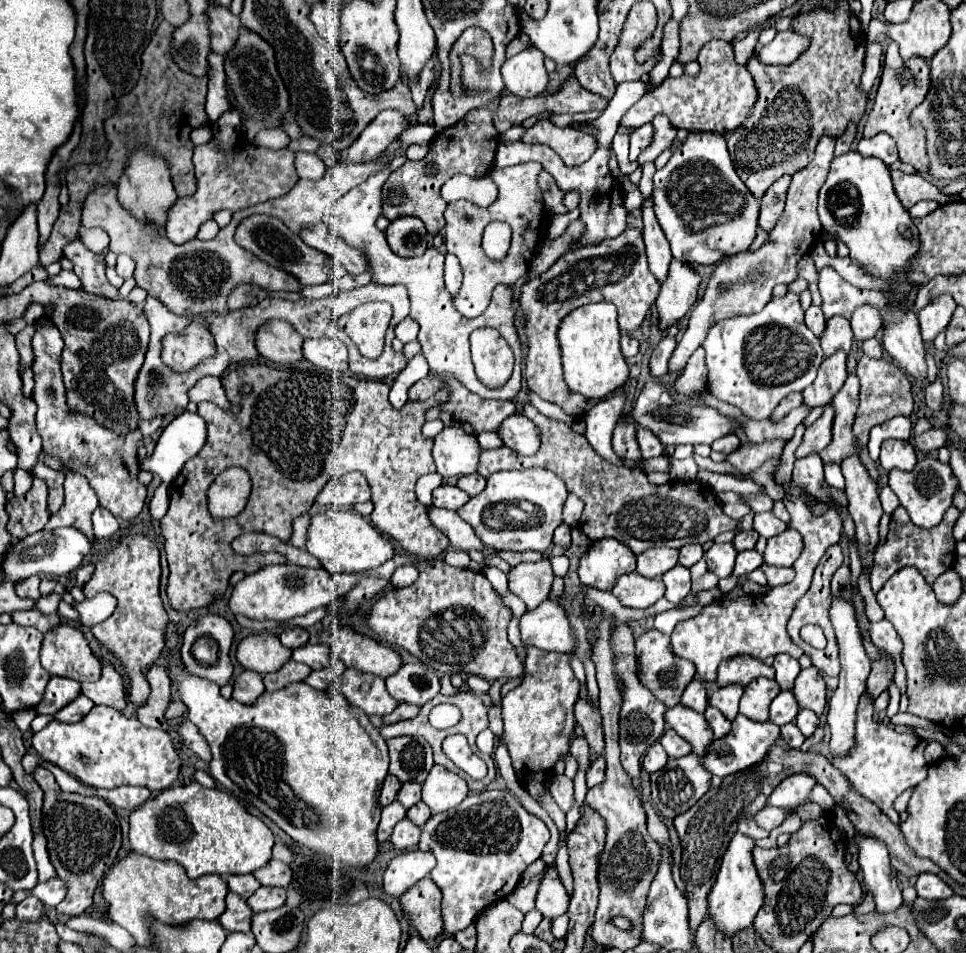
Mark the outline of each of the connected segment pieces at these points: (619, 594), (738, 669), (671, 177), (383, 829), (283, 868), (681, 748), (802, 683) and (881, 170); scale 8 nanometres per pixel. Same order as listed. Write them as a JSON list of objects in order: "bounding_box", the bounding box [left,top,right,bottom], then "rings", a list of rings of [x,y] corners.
[{"bounding_box":[612,571,664,609],"rings":[[[634,571],[634,573],[622,575],[616,581],[612,593],[624,607],[646,609],[664,597],[664,583],[662,579],[646,579]]]},{"bounding_box":[716,655,774,687],"rings":[[[736,655],[736,657],[720,663],[716,681],[718,681],[718,685],[740,683],[746,687],[756,677],[774,679],[774,667],[768,667],[764,661],[748,657],[748,655]]]},{"bounding_box":[652,133,760,265],"rings":[[[688,133],[686,141],[674,149],[666,167],[656,171],[652,197],[658,223],[670,241],[672,255],[690,265],[714,265],[724,257],[746,251],[759,229],[760,200],[748,193],[748,187],[740,181],[726,149],[726,139],[718,133]]]},{"bounding_box":[378,801,406,841],"rings":[[[392,801],[390,805],[382,807],[382,819],[380,819],[380,825],[378,825],[378,841],[386,841],[390,835],[392,835],[392,829],[398,821],[402,821],[406,817],[406,809],[398,803],[398,801]]]},{"bounding_box":[252,859,292,887],"rings":[[[272,859],[268,865],[264,865],[264,869],[258,869],[252,875],[266,887],[288,887],[288,883],[292,879],[290,867],[276,859]]]},{"bounding_box":[660,729,692,757],"rings":[[[668,729],[662,737],[660,737],[662,747],[666,749],[668,757],[684,757],[692,751],[692,745],[688,745],[688,741],[684,741],[674,729]]]},{"bounding_box":[794,667,826,715],"rings":[[[816,667],[802,669],[794,681],[794,695],[802,709],[812,709],[814,713],[822,715],[826,705],[826,685]]]},{"bounding_box":[818,151,918,279],"rings":[[[848,151],[832,159],[828,179],[818,197],[818,217],[826,231],[836,233],[848,245],[850,259],[878,279],[892,279],[892,273],[902,273],[908,259],[918,251],[918,229],[894,193],[890,169],[884,165],[884,161],[862,157],[858,151]]]}]

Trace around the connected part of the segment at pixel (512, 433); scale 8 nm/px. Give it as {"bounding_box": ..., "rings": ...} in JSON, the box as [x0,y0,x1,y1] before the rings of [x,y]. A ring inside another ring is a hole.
{"bounding_box":[496,415,540,455],"rings":[[[510,415],[500,423],[500,429],[496,431],[502,439],[502,443],[510,449],[514,449],[520,455],[534,455],[540,447],[538,429],[530,419],[524,415]]]}

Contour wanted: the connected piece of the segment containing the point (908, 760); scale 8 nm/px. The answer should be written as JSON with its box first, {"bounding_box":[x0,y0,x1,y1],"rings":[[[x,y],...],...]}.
{"bounding_box":[832,691,926,824],"rings":[[[864,691],[856,711],[856,749],[852,749],[848,757],[832,757],[832,765],[844,777],[848,777],[850,785],[860,795],[876,803],[892,822],[898,824],[899,813],[892,807],[896,797],[908,787],[916,787],[922,779],[926,779],[926,761],[922,755],[926,741],[916,735],[900,735],[890,727],[882,725],[880,721],[887,716],[886,709],[878,713],[879,721],[872,719],[872,712],[872,697],[868,695],[868,691]]]}

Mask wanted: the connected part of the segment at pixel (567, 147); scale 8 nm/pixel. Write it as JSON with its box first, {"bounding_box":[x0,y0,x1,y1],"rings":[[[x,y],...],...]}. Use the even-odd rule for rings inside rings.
{"bounding_box":[522,119,596,167],"rings":[[[542,119],[530,127],[522,141],[550,145],[568,167],[582,165],[596,149],[596,141],[590,135],[572,129],[558,129],[550,123],[550,119]]]}

